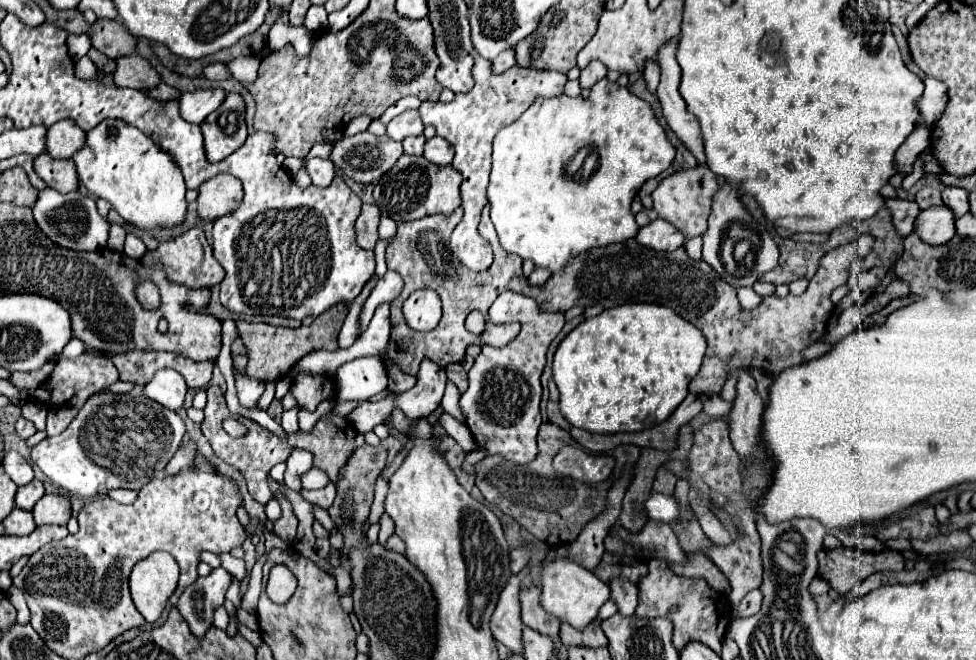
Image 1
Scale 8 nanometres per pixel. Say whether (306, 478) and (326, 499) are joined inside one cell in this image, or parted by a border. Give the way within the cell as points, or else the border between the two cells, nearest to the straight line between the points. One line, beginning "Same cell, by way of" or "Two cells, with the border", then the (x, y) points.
Two cells, with the border (302, 489), (321, 490), (328, 485), (328, 482), (330, 480)

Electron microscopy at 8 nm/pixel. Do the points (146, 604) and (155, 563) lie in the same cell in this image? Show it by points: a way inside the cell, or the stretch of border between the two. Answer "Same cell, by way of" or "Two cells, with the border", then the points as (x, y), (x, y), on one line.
Same cell, by way of (148, 584)

